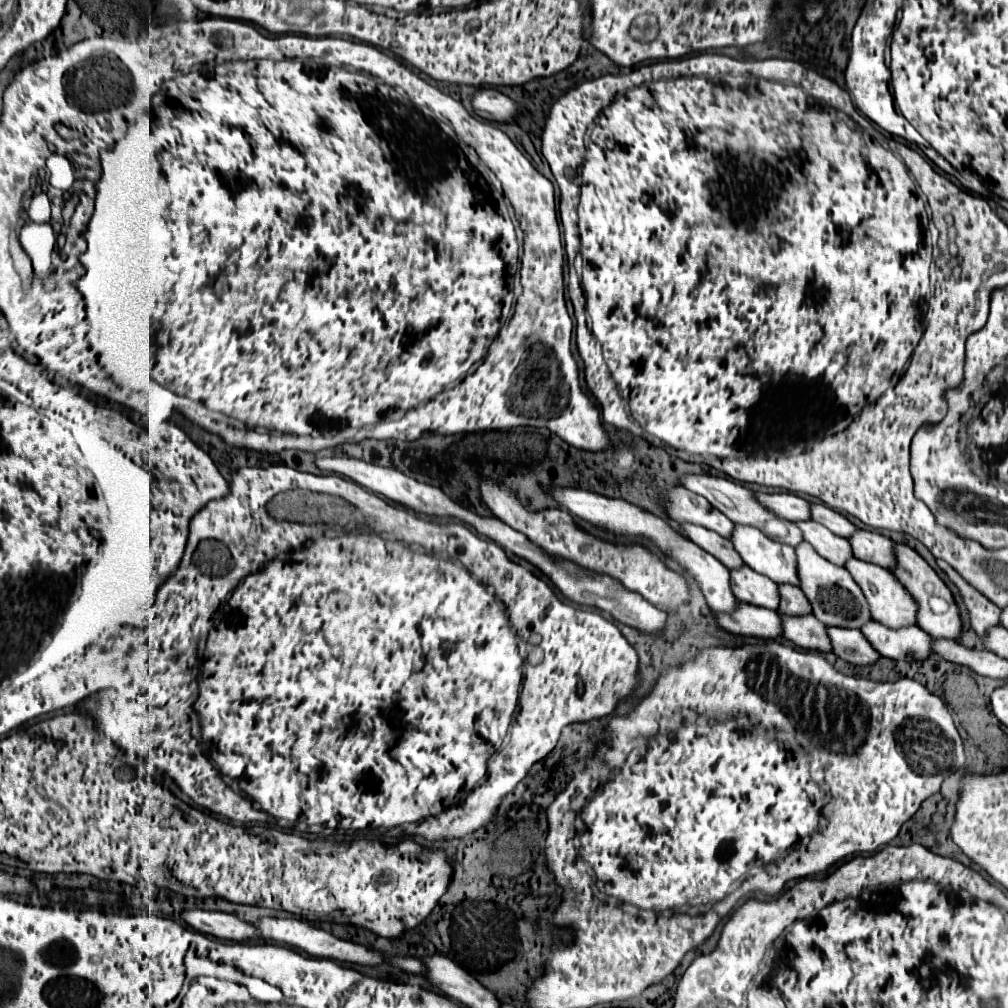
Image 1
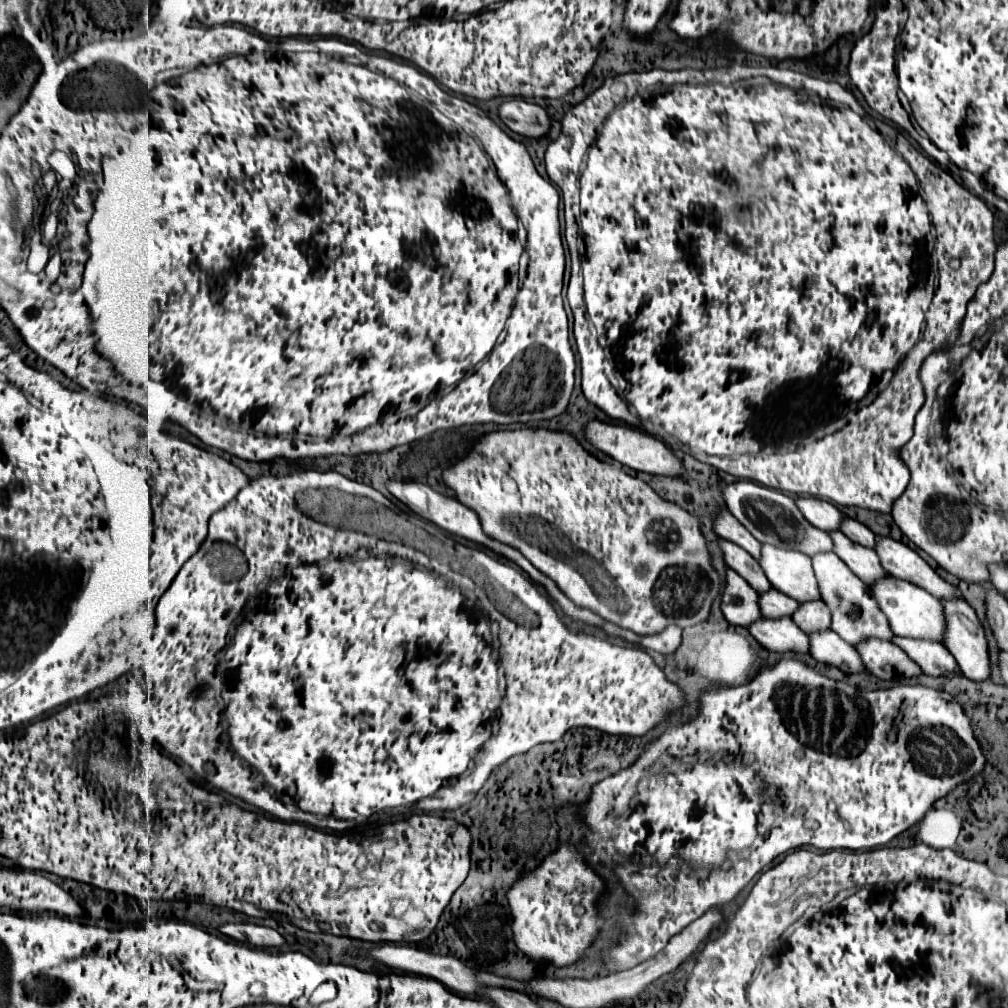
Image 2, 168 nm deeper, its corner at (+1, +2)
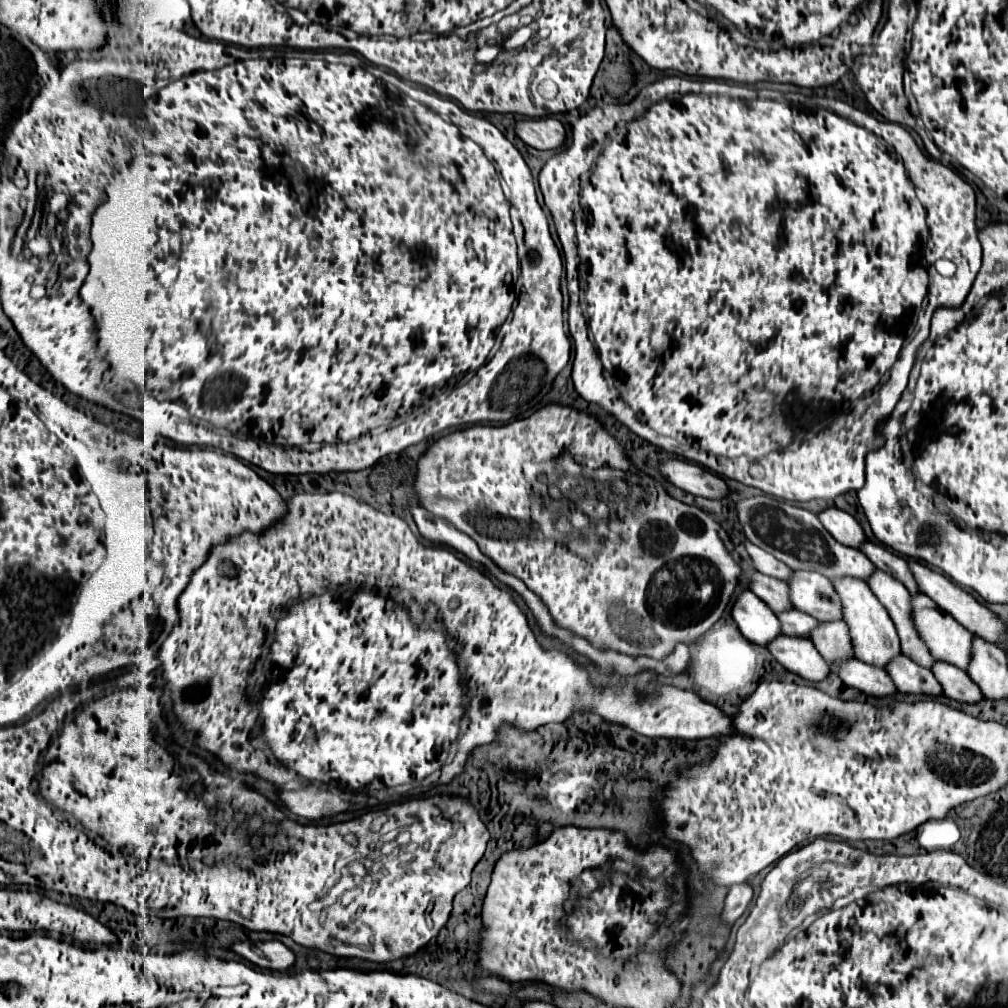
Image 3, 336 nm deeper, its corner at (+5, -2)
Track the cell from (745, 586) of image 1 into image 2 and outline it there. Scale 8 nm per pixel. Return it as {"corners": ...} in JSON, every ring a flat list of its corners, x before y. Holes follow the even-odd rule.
{"corners":[[769,588,765,592,759,592,759,608,763,616,779,618,779,616,791,616,797,610,799,602,789,598,787,594,779,592,777,588]]}

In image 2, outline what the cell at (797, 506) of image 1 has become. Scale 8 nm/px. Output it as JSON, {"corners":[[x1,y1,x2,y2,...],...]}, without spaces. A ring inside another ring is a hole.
{"corners":[[795,498,795,504,801,510,803,518,813,526,821,530,839,530,843,514,831,502,819,498]]}

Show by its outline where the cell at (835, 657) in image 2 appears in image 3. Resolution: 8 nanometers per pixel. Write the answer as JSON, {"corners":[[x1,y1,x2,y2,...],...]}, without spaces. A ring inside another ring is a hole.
{"corners":[[847,660,841,664,831,664,831,668,833,668,833,672,837,672,841,676,841,680,847,686,857,688,869,696,885,698,885,696,891,696,897,692,891,676,883,668,863,664,861,660]]}

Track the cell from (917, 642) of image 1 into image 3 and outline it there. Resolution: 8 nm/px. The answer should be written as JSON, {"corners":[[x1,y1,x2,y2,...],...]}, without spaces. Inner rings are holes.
{"corners":[[935,662,933,666,935,678,941,682,945,696,955,700,955,702,963,702,963,704,977,704,981,700,985,700,983,692,979,690,979,686,969,678,967,672,947,664,947,662]]}

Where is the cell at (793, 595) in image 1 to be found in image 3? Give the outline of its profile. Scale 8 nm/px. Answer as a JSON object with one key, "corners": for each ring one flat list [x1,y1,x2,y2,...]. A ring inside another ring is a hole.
{"corners":[[843,620,821,622,821,626,811,634,811,642,827,662,855,658,851,646,851,634,849,628,843,624]]}

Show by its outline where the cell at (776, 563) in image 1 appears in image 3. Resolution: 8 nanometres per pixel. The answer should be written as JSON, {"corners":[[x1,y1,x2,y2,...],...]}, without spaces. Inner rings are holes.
{"corners":[[793,572,789,580,793,606,801,612,811,614,819,622,841,620,841,600,833,582,817,572]]}

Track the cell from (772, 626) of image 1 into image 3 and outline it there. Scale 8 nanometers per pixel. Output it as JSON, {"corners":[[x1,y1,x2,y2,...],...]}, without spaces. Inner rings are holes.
{"corners":[[779,636,767,648,779,664,783,664,789,672,801,676,803,680,821,682,831,672,831,666,817,652,809,638]]}

